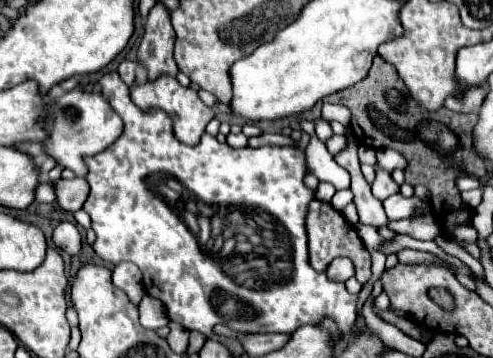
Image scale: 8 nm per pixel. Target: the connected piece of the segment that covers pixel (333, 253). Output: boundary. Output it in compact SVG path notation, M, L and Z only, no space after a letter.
M314 199L308 205L308 215L306 215L306 235L308 235L308 251L310 251L310 265L316 271L324 271L326 265L336 259L336 257L348 257L354 263L356 279L360 285L364 285L370 279L370 253L366 251L364 243L358 239L354 227L338 213L330 203Z

